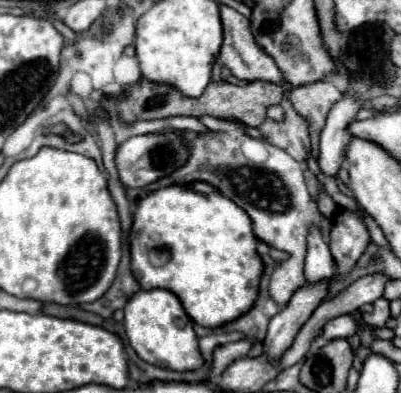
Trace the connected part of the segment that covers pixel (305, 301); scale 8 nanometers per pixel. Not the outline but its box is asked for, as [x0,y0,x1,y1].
[263,280,329,360]

